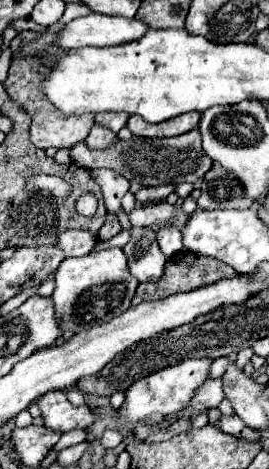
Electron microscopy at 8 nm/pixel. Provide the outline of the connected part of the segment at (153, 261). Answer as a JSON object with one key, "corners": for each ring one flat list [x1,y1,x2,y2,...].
{"corners":[[133,227,131,233,133,233,131,241,123,247,131,275,139,281,159,279,167,259,159,251,155,231,143,229,143,227]]}

